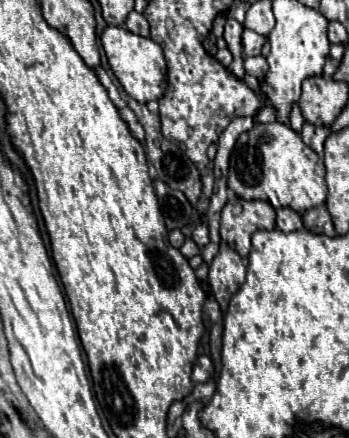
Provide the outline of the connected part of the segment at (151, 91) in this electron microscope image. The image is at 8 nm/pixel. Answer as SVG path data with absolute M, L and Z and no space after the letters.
M108 26L102 32L100 40L102 40L102 46L106 50L108 62L114 70L116 78L120 80L120 84L132 98L136 98L140 104L146 104L150 100L158 100L166 92L166 86L168 86L166 60L164 60L164 52L162 52L160 44L156 44L150 38L126 32L124 28L118 28L118 26Z

